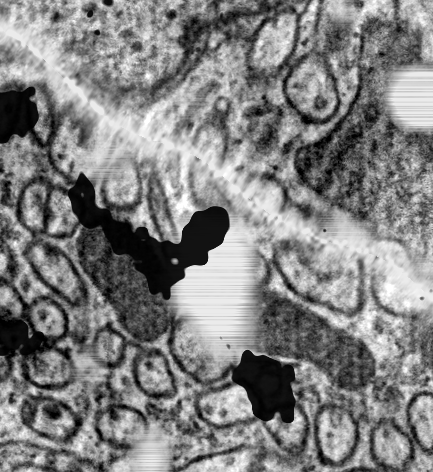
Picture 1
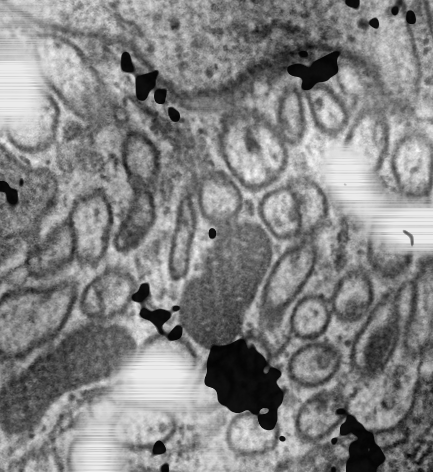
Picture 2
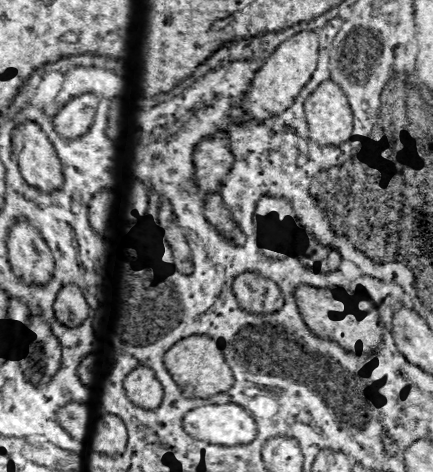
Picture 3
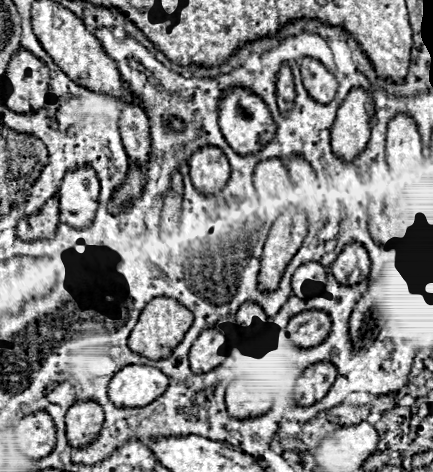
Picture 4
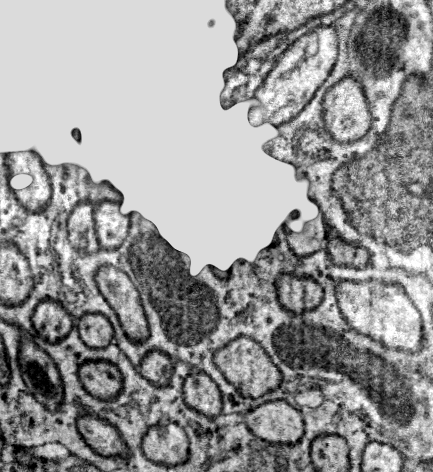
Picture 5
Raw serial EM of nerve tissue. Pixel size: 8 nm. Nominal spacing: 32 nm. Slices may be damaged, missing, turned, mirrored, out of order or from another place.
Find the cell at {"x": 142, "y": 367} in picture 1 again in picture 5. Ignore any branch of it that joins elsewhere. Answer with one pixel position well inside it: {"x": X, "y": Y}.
{"x": 199, "y": 392}

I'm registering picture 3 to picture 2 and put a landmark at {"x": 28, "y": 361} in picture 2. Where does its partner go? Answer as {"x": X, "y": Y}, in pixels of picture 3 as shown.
{"x": 340, "y": 355}

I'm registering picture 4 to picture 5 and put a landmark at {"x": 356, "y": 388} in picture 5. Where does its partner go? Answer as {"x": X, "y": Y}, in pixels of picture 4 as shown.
{"x": 52, "y": 359}

